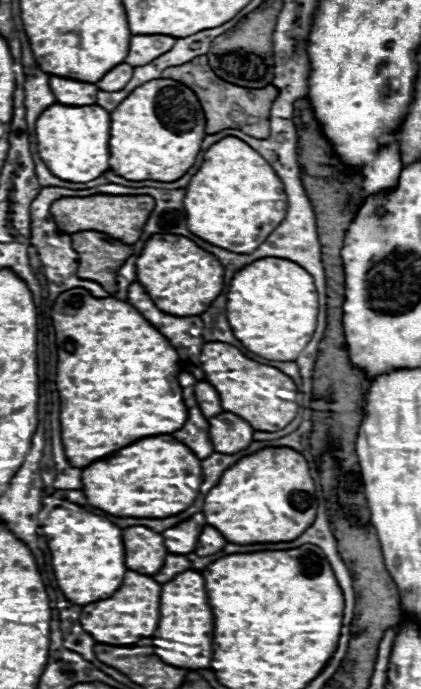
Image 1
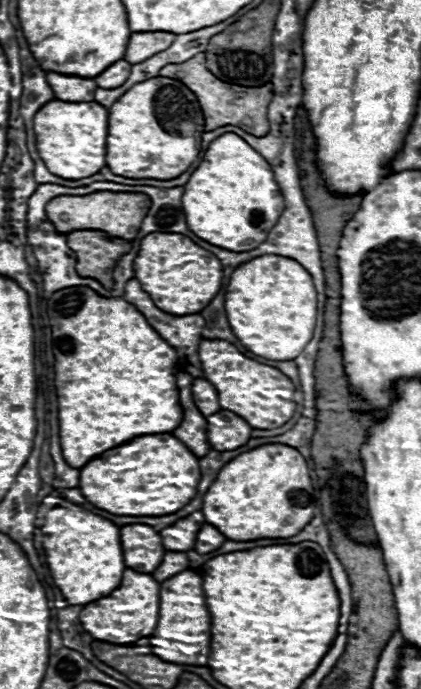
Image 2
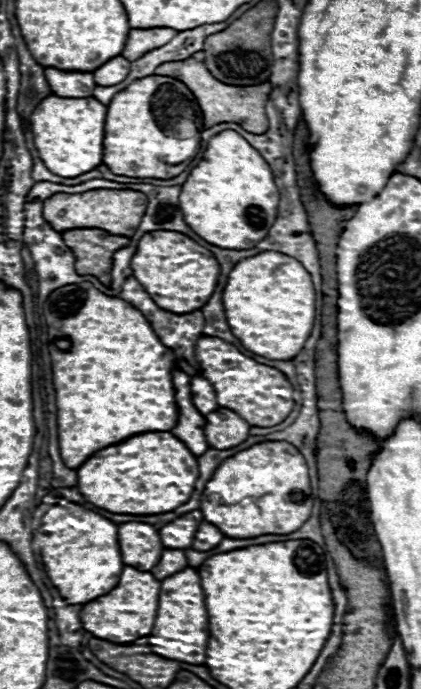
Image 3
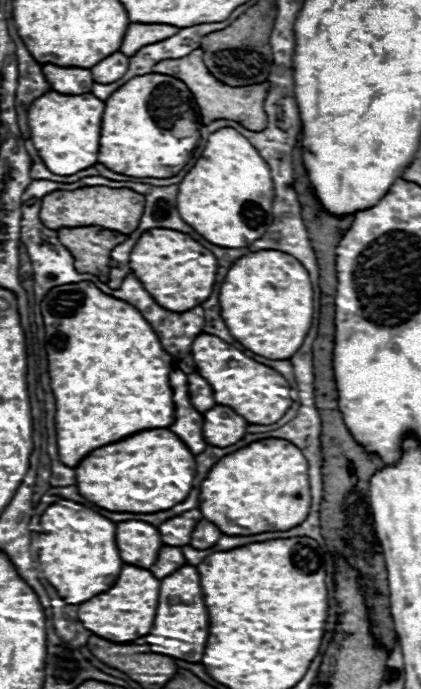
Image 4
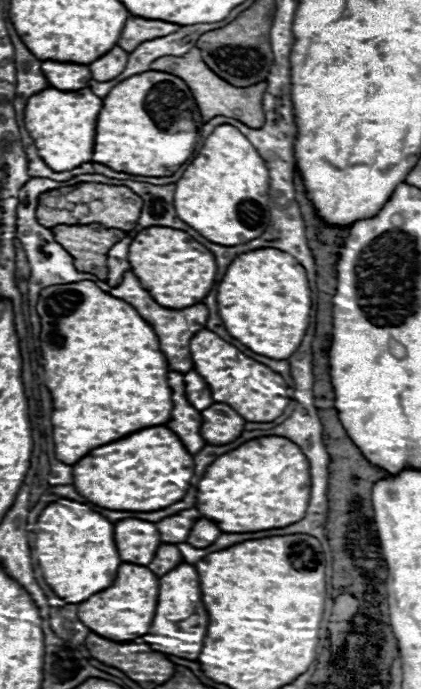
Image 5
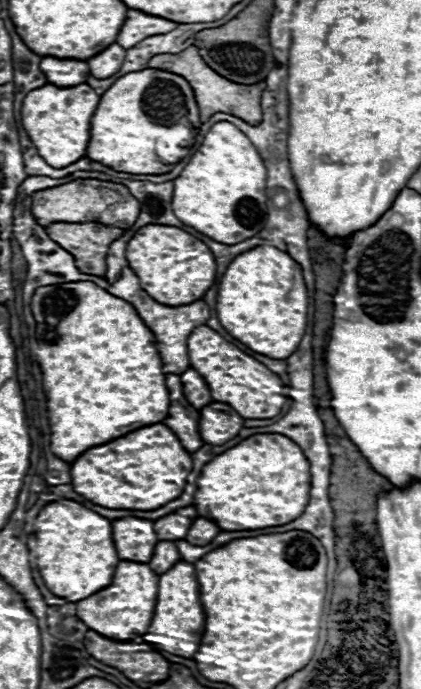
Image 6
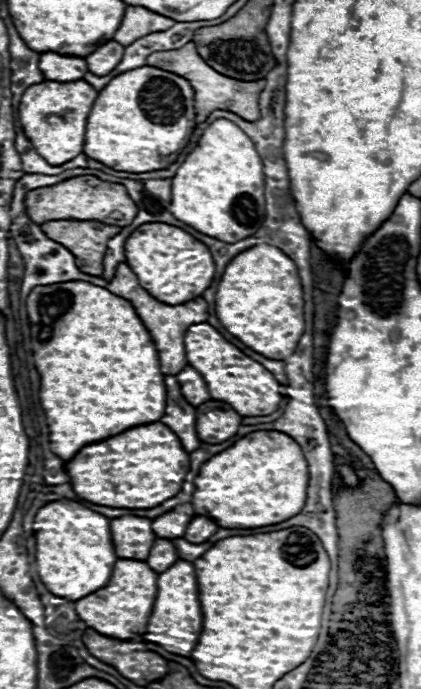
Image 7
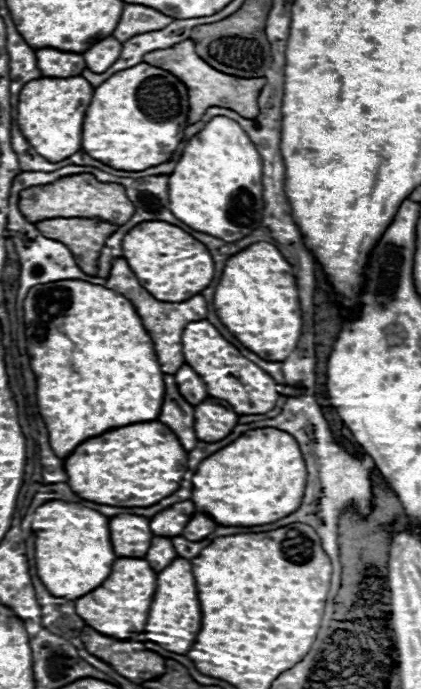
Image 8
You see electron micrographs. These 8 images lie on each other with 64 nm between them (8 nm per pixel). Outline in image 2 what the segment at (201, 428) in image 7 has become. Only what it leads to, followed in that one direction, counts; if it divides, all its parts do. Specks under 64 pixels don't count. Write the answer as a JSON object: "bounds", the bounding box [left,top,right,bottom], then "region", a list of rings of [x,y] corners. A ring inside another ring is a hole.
{"bounds":[206,410,252,452],"region":[[[220,410],[208,416],[206,420],[208,420],[206,436],[210,440],[210,446],[218,452],[236,450],[250,440],[252,426],[230,410]]]}

